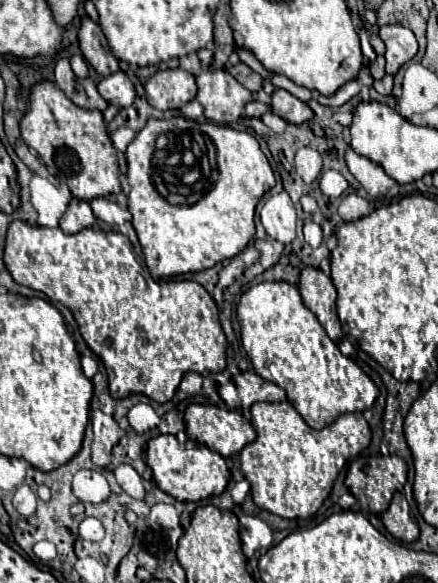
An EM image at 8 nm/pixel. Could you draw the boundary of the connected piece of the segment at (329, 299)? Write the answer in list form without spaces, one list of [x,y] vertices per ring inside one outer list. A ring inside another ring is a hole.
[[[306,266],[300,274],[298,290],[306,308],[310,308],[320,324],[324,326],[326,334],[336,342],[342,338],[342,326],[336,314],[336,288],[320,268]]]

